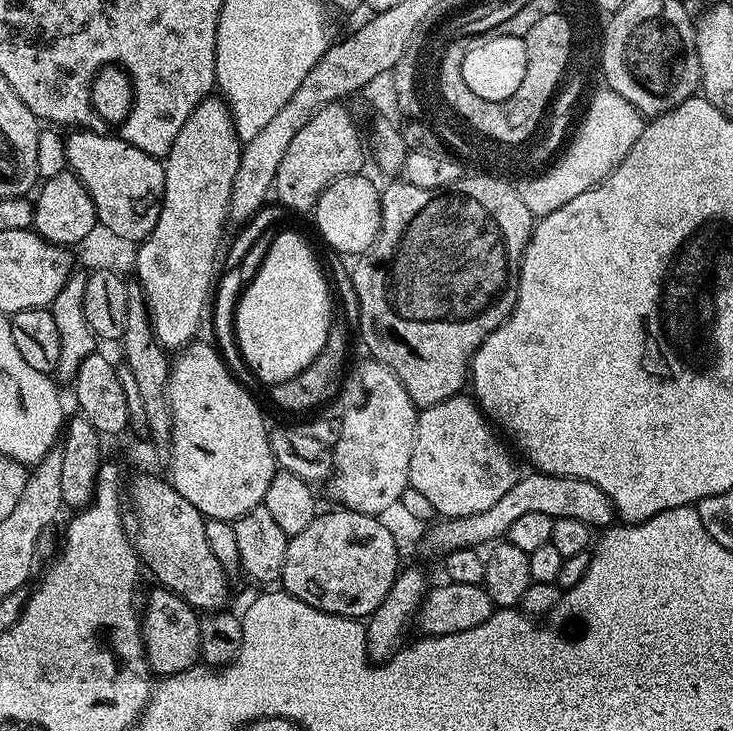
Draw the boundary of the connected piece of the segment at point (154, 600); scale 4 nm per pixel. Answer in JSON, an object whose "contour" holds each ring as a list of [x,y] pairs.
{"contour":[[[156,586],[148,596],[148,605],[142,608],[142,631],[148,667],[157,677],[173,676],[187,668],[197,667],[200,660],[200,616],[197,609],[190,607],[180,596],[163,586]]]}

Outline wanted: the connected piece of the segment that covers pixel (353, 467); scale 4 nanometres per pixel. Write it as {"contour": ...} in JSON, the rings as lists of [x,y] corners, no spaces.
{"contour":[[[369,359],[360,368],[360,388],[368,392],[357,408],[341,419],[341,430],[334,445],[334,467],[326,487],[341,509],[379,517],[395,509],[408,487],[410,454],[414,450],[418,409],[406,394],[406,386],[385,364]]]}

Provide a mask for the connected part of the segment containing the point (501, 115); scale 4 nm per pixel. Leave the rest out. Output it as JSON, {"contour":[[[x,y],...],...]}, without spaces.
{"contour":[[[548,13],[540,15],[540,22],[532,28],[531,35],[523,37],[526,46],[526,74],[522,78],[522,86],[518,86],[515,95],[500,104],[491,104],[482,98],[472,100],[472,96],[464,96],[464,88],[460,88],[462,74],[456,76],[456,60],[452,60],[452,56],[446,56],[447,63],[444,64],[444,69],[438,72],[443,77],[444,92],[451,104],[460,109],[477,128],[484,129],[484,132],[492,133],[492,136],[498,136],[502,140],[521,140],[525,132],[535,124],[536,116],[539,115],[540,108],[543,108],[552,84],[556,83],[567,56],[568,25],[559,17]]]}

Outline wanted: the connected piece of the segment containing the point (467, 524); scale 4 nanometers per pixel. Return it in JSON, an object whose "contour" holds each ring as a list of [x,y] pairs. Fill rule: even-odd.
{"contour":[[[532,470],[529,473],[529,476],[521,475],[516,484],[510,486],[510,490],[506,490],[506,494],[502,494],[502,498],[498,498],[498,502],[494,502],[494,506],[490,506],[490,510],[482,510],[482,514],[444,518],[433,523],[427,529],[427,543],[432,543],[440,554],[463,548],[479,549],[480,544],[487,545],[497,538],[507,537],[511,524],[522,514],[546,514],[553,518],[578,518],[578,522],[587,524],[593,530],[607,529],[613,523],[614,509],[610,498],[602,490],[598,490],[598,486],[594,486],[594,482],[586,482],[582,478],[573,476],[551,476],[539,470]]]}

